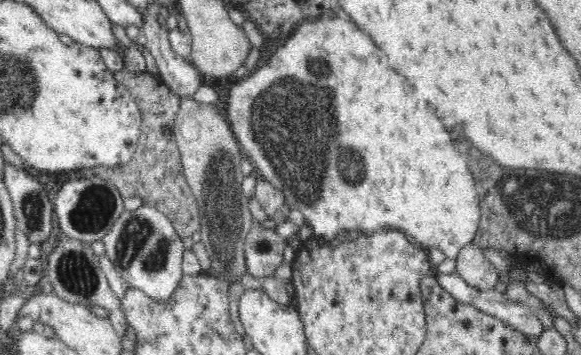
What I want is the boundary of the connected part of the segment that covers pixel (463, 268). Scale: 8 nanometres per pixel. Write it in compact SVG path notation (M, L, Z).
M467 244L456 257L456 272L471 286L480 290L493 290L499 283L499 272L481 248Z

